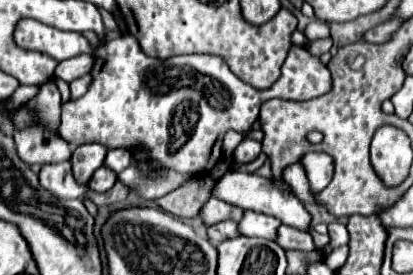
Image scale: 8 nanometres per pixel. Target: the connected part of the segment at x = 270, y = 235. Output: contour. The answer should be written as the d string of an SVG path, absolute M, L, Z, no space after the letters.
M246 210L242 220L238 222L238 232L240 232L240 236L256 236L256 238L276 240L278 226L280 226L280 222L274 220L272 216Z

